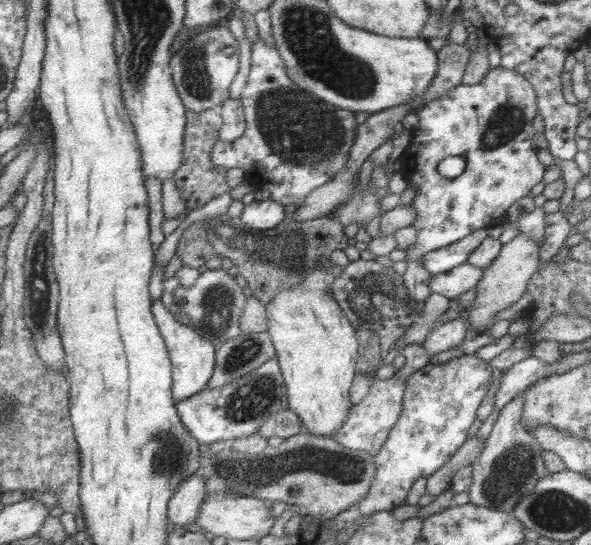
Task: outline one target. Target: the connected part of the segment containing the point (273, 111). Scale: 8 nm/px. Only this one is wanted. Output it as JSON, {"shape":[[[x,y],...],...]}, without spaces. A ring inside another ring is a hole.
{"shape":[[[261,37],[252,44],[252,69],[241,99],[246,106],[248,131],[234,142],[218,142],[213,152],[216,165],[230,170],[244,168],[248,176],[254,176],[254,180],[280,182],[280,188],[272,188],[272,198],[282,204],[295,204],[298,207],[306,204],[310,193],[330,184],[338,173],[350,165],[350,157],[353,156],[360,130],[357,112],[326,102],[324,98],[300,86],[290,76],[278,44],[270,45]]]}

